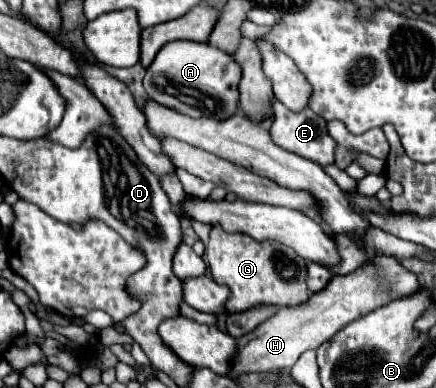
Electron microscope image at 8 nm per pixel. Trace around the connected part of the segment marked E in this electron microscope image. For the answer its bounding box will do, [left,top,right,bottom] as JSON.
[271,104,335,166]

